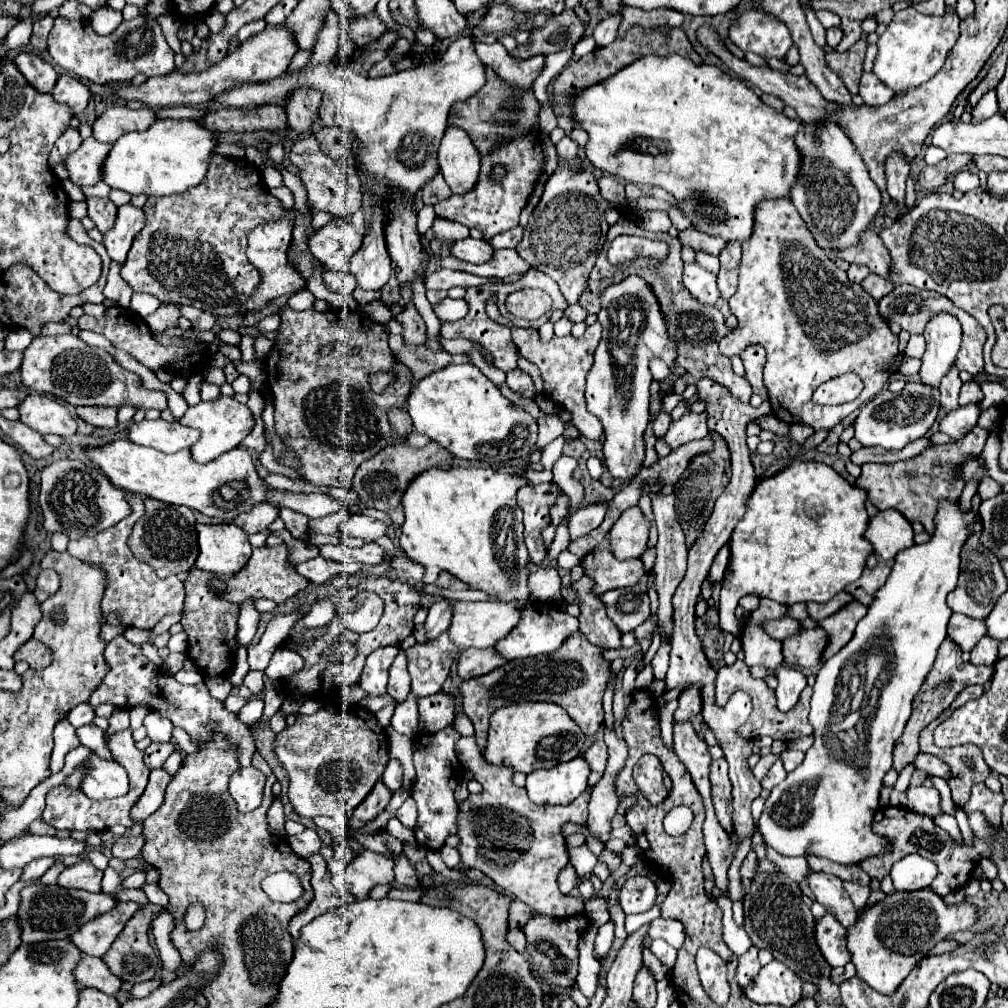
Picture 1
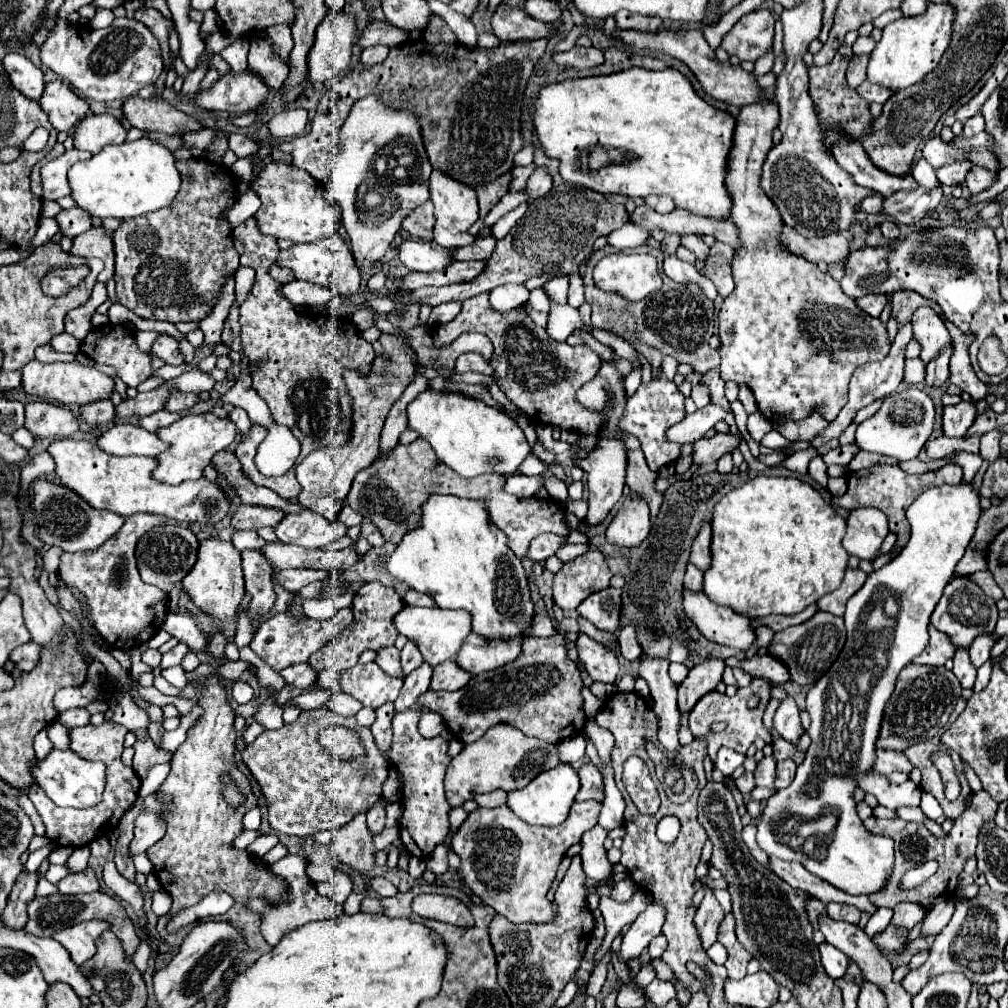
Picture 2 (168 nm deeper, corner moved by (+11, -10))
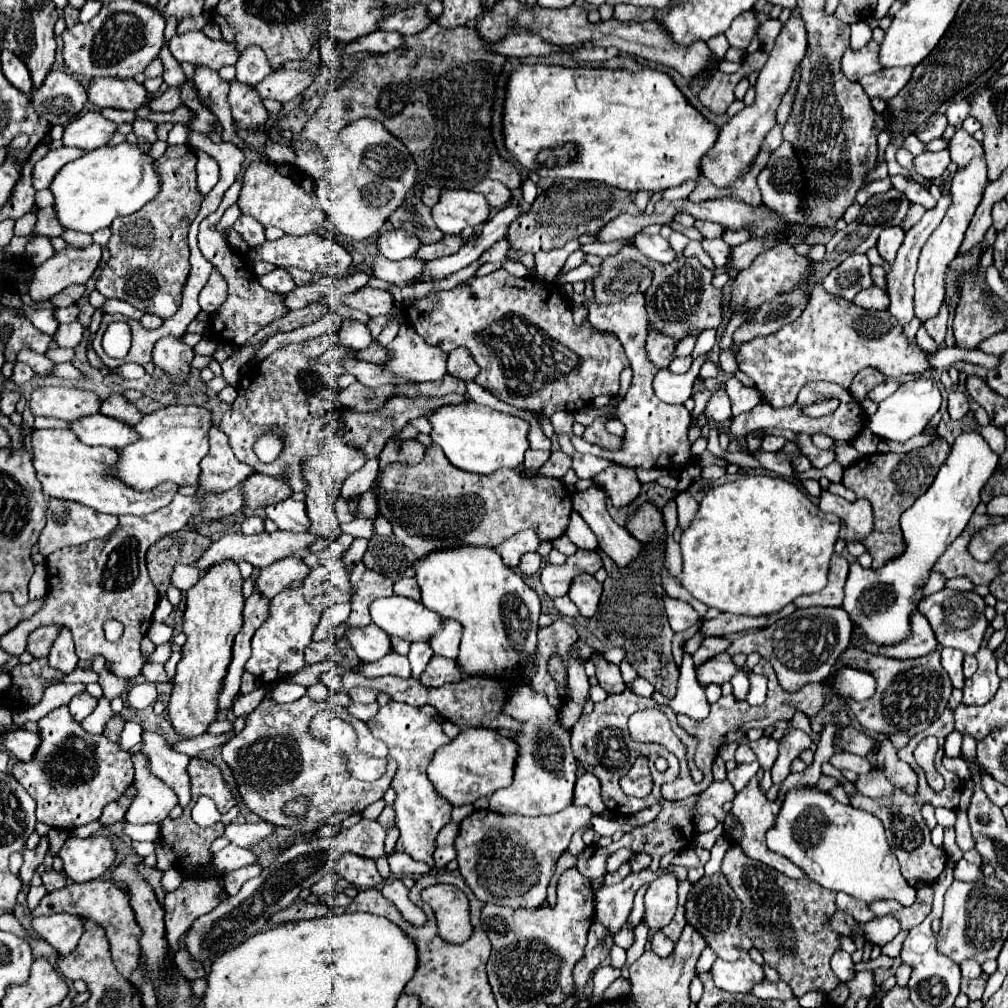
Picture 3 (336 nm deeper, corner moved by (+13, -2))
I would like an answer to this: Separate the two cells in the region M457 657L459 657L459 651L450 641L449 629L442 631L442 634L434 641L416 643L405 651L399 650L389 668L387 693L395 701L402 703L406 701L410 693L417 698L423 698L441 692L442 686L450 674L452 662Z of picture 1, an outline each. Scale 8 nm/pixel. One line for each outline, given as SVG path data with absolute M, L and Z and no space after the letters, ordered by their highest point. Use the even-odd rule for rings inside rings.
M449 629L442 631L434 641L416 643L405 652L411 676L411 693L417 698L441 692L452 662L459 657L459 651L450 641Z
M402 649L399 650L390 665L387 693L398 703L406 701L411 693L411 676L408 672L407 654Z

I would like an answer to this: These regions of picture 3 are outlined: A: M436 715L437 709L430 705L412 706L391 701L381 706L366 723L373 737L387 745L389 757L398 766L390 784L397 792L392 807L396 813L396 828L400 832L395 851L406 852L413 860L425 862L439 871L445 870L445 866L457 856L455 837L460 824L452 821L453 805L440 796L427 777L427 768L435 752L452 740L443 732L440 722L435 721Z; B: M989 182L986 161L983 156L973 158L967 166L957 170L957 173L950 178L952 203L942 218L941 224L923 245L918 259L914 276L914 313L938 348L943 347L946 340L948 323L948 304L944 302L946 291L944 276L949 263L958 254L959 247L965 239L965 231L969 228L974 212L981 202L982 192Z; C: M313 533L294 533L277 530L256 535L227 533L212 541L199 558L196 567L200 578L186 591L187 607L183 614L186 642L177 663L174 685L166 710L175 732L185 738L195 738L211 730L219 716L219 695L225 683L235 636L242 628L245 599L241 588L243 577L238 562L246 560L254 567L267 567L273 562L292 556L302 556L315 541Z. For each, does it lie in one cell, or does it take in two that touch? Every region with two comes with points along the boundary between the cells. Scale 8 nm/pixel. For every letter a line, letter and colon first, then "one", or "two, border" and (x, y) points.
A: two, border (451, 821), (436, 834), (434, 851), (432, 853), (434, 867)
B: two, border (944, 303), (940, 306), (935, 317), (922, 324)
C: two, border (236, 563), (229, 559), (221, 560), (200, 575)

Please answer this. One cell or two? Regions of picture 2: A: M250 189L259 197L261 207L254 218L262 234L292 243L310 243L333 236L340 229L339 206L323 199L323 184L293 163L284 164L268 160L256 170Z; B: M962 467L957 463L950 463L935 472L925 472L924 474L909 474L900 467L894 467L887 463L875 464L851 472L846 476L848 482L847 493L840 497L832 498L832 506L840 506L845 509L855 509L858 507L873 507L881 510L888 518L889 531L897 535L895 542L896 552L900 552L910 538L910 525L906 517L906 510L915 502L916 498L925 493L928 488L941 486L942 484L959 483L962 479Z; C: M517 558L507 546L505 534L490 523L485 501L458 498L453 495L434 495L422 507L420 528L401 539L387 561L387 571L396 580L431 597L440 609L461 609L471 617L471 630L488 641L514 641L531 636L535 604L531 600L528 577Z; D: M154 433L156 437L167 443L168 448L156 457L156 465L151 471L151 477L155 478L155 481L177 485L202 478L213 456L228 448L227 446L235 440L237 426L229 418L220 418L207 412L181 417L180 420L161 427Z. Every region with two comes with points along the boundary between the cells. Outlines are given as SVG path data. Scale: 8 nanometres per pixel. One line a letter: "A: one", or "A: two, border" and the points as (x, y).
A: one
B: one
C: one
D: one

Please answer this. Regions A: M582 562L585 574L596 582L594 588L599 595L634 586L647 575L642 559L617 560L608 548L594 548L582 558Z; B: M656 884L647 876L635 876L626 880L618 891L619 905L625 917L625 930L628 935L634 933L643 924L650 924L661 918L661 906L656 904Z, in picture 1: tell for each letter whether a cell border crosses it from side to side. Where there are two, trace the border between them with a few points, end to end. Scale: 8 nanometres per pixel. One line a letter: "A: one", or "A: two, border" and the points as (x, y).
A: one
B: two, border (655, 905), (642, 912), (626, 914)

